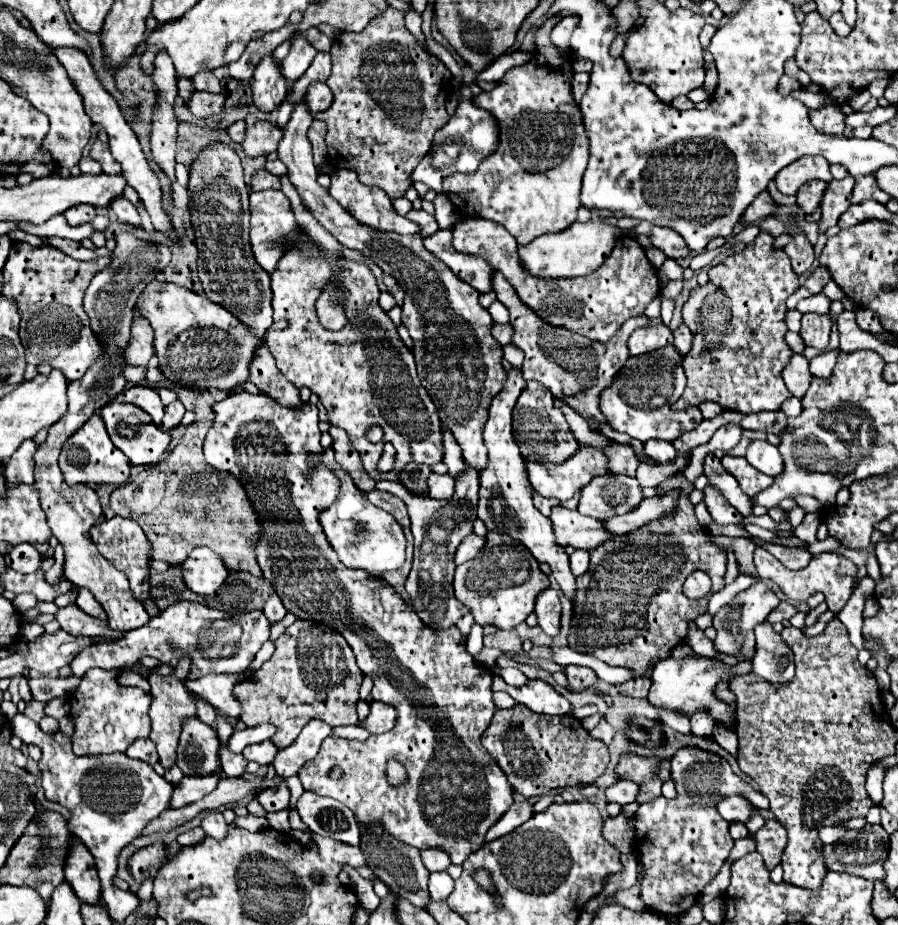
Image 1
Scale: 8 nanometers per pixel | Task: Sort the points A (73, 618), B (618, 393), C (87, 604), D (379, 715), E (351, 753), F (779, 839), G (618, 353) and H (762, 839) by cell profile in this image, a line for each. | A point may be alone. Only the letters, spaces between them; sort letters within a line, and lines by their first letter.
A
B
C
D
E
F H
G

